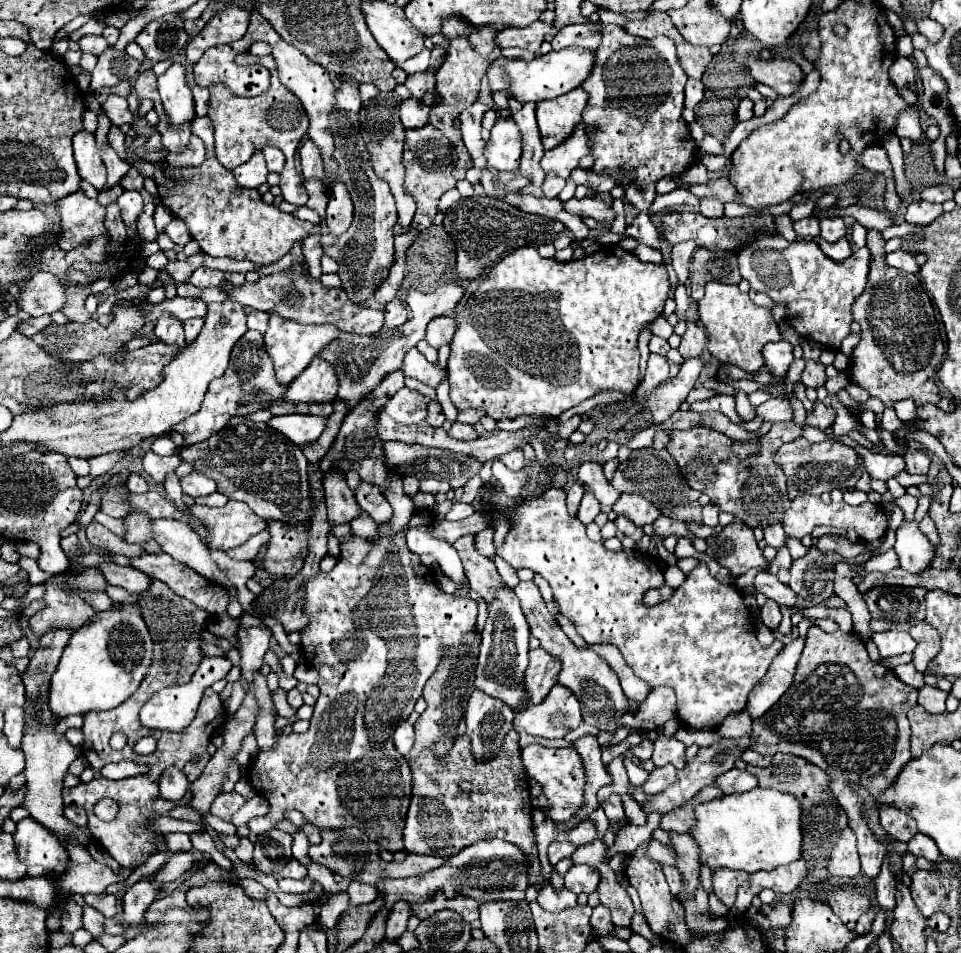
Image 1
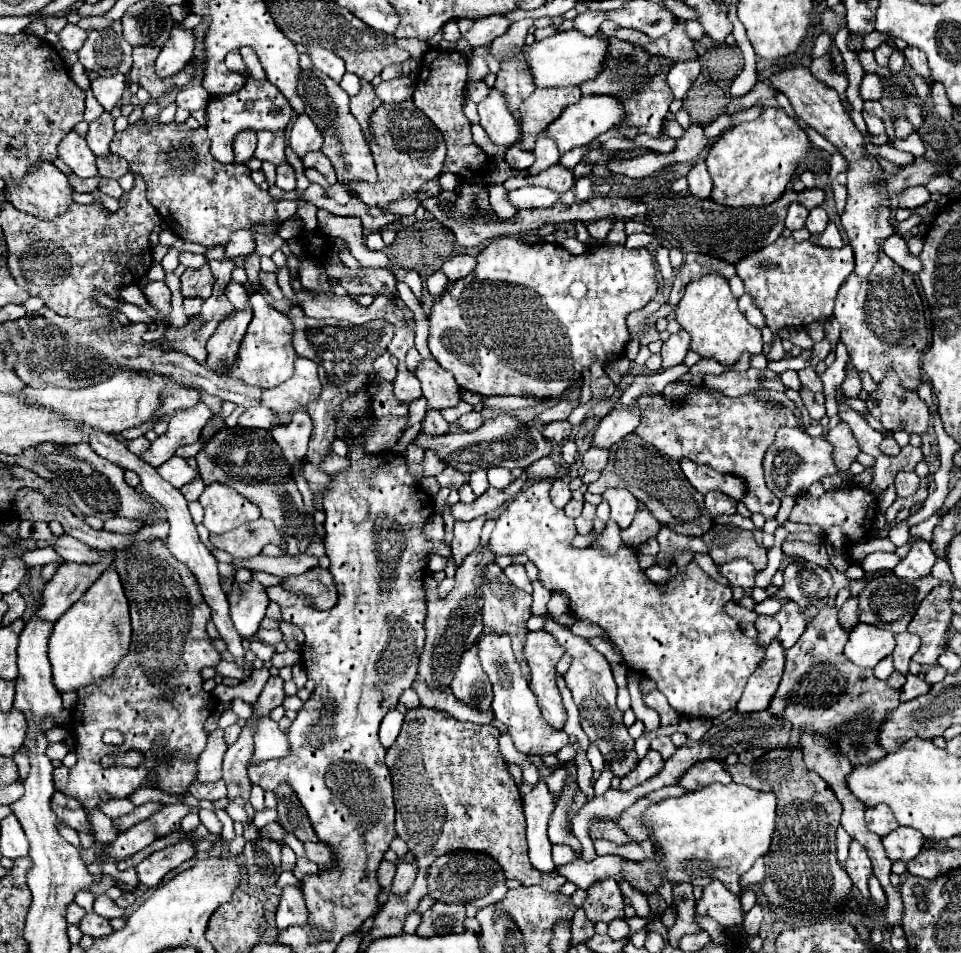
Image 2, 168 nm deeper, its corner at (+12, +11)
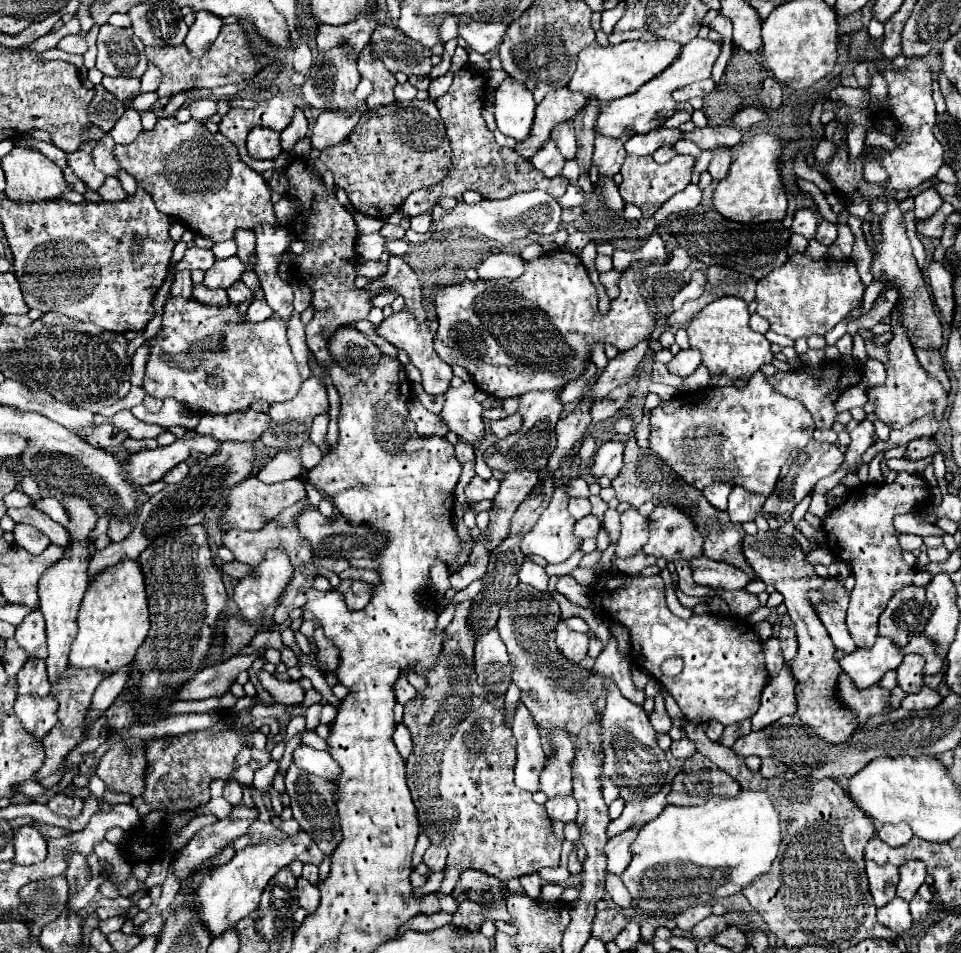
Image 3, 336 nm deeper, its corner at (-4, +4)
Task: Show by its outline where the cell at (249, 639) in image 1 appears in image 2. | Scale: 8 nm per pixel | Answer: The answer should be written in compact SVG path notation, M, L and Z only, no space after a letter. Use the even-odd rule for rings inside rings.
M256 580L248 584L234 584L232 592L228 594L228 602L230 602L230 618L238 634L248 640L254 638L268 608L268 596L264 586L258 584ZM238 588L244 588L244 594L240 594Z

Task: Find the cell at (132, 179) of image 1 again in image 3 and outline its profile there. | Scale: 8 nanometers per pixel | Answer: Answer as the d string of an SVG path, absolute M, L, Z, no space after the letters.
M106 133L98 143L96 147L92 149L92 159L94 159L94 165L98 171L102 171L104 175L116 175L120 171L120 165L116 163L116 159L112 157L112 147L114 147L114 141L112 137Z

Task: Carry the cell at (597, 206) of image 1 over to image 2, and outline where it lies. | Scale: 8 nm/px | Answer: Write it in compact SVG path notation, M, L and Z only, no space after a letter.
M524 186L510 192L510 202L516 208L550 208L560 200L560 192L540 188L540 186Z

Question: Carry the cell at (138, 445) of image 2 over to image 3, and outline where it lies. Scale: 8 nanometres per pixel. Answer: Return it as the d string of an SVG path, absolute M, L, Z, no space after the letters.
M128 437L128 439L122 443L122 447L124 447L128 453L136 453L136 451L142 451L142 449L156 449L158 443L156 443L156 439L132 439L132 437Z

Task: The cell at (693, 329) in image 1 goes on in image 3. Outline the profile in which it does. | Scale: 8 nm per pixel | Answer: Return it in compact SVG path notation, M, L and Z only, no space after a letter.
M686 349L680 351L678 355L674 355L674 359L668 363L668 371L680 377L688 377L690 373L694 373L694 369L700 365L702 355L696 349Z

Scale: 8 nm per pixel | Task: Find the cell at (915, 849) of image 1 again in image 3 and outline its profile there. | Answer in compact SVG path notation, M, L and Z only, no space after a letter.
M908 861L900 867L900 883L898 883L898 897L904 901L910 901L920 885L924 885L926 879L926 865L922 861Z

